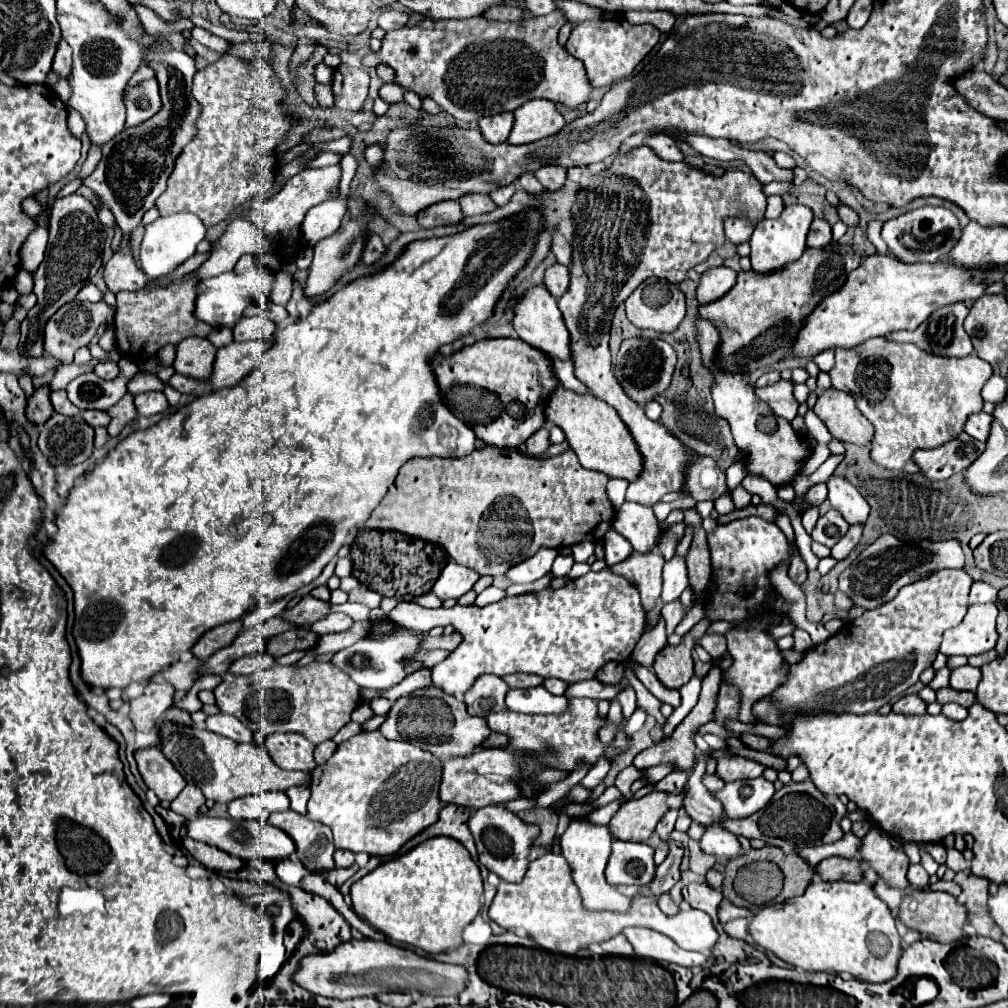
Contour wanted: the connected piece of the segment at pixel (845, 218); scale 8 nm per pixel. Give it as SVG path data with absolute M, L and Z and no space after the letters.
M840 202L840 204L836 206L836 212L838 212L840 220L842 220L846 226L856 226L856 224L858 224L858 214L856 214L850 206L846 206L844 202Z

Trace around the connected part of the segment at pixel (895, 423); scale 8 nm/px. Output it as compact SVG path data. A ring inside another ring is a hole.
M870 338L854 348L838 348L836 364L828 372L832 378L832 386L836 390L844 390L854 396L858 410L870 420L874 426L872 450L870 456L876 464L902 472L918 472L918 466L912 462L912 454L916 448L938 448L952 438L960 436L970 414L982 410L982 384L992 376L992 368L980 360L976 354L964 358L946 358L924 354L912 344L888 342L884 338Z

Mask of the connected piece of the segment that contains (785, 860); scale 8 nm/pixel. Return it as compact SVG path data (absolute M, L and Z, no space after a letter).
M764 846L760 850L750 850L748 854L742 854L734 860L730 860L726 864L726 872L724 872L724 884L722 884L722 894L726 898L730 898L736 906L744 906L744 900L736 898L734 896L734 890L732 890L732 880L738 872L738 868L742 868L744 864L750 864L750 862L756 862L756 860L770 860L770 862L776 862L780 866L780 870L784 872L784 890L780 892L778 896L778 902L784 902L788 898L794 898L794 896L802 896L804 890L808 888L808 884L812 882L816 870L802 858L798 856L796 852L790 852L790 854L784 854L780 848L770 848L770 846Z

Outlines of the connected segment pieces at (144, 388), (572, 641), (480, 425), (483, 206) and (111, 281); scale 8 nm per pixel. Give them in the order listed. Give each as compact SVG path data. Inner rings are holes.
M136 374L130 378L128 382L128 392L130 394L140 394L140 392L148 392L148 390L164 390L164 382L160 382L154 374Z
M610 568L588 572L558 590L548 586L538 594L508 596L484 608L456 604L450 610L428 610L416 602L398 602L388 620L416 632L452 624L462 634L462 646L432 668L432 684L454 696L470 690L472 682L486 672L496 676L524 672L542 678L560 678L570 684L594 678L596 670L606 662L630 660L646 628L646 612L640 606L636 588L612 574ZM604 650L620 650L620 654L604 654Z
M486 338L470 346L464 346L462 350L450 356L434 354L430 358L430 366L434 372L442 402L454 412L454 416L466 422L480 440L484 440L488 446L498 446L498 448L516 448L536 432L538 428L536 398L548 398L552 388L558 386L558 380L552 374L550 360L546 358L546 354L528 346L522 340L512 340L512 338Z
M468 194L468 196L460 198L458 202L466 216L476 216L476 214L496 210L496 204L490 200L490 196L484 196L484 194Z
M122 242L120 250L110 258L110 262L104 266L104 282L110 292L132 292L144 288L148 278L144 278L144 272L136 266L130 242Z

